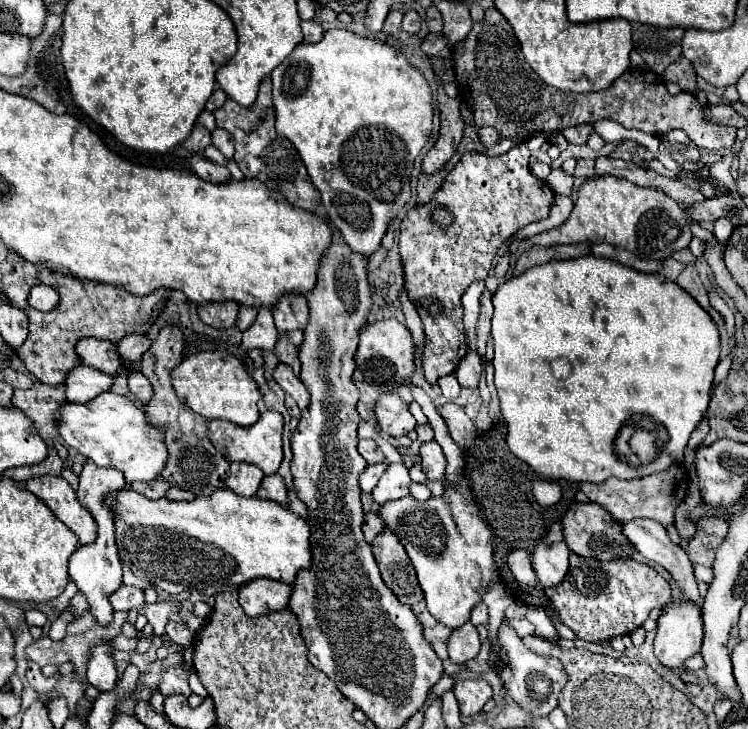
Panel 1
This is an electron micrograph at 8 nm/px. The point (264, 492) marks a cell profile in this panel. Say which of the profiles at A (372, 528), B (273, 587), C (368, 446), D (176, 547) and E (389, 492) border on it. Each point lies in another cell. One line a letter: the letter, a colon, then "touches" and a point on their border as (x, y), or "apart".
A: apart
B: apart
C: apart
D: touches (271, 500)
E: apart

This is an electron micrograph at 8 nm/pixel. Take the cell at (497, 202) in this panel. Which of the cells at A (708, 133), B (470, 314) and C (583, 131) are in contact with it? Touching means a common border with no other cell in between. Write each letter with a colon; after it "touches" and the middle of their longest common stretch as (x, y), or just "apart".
A: touches (459, 160)
B: touches (462, 312)
C: apart

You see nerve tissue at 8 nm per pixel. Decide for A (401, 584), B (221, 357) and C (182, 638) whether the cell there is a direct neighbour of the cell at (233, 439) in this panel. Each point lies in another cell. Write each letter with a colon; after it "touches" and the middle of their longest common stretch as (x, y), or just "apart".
A: apart
B: touches (237, 423)
C: apart

